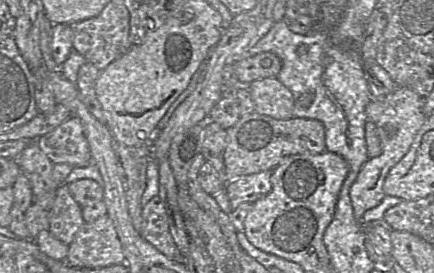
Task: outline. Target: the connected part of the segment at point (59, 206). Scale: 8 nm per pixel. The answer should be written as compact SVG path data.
M60 185L50 210L49 232L69 246L84 223L82 208L71 196L68 185Z

